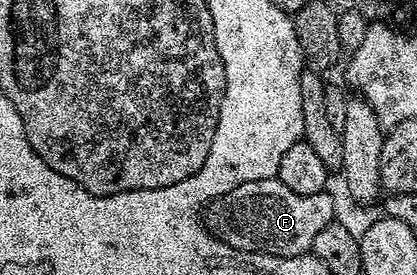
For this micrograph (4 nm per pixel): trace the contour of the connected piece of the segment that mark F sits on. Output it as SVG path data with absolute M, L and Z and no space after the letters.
M278 178L271 179L241 179L237 188L232 188L211 201L212 224L210 220L210 231L212 235L218 237L222 242L226 242L231 248L237 248L243 252L261 252L271 256L287 256L289 258L311 253L314 238L318 238L318 233L321 230L326 230L326 226L337 219L335 198L328 190L309 196L299 196Z

